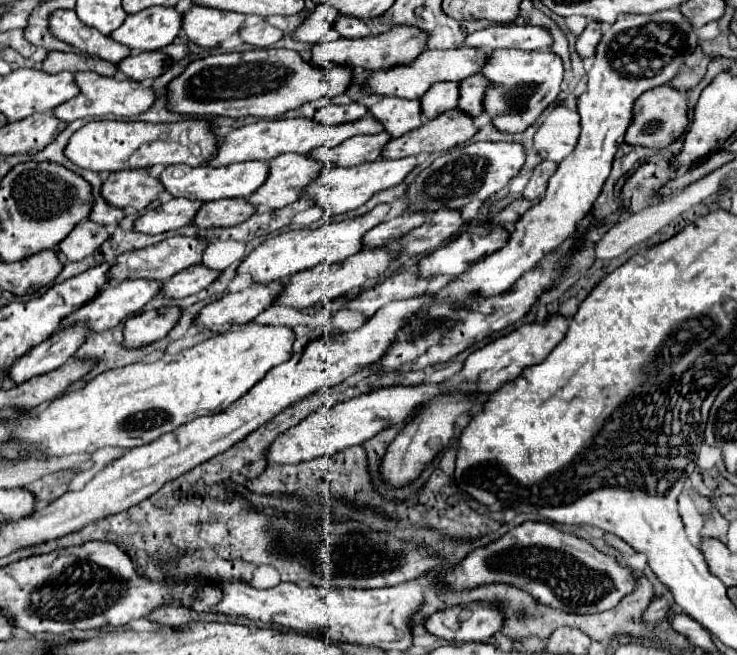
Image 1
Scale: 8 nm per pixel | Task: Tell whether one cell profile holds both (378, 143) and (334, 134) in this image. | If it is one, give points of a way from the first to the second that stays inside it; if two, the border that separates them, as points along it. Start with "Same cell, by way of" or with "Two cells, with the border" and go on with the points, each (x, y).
Two cells, with the border (310, 154), (320, 147), (337, 147), (346, 139), (356, 135), (377, 135), (385, 130)

